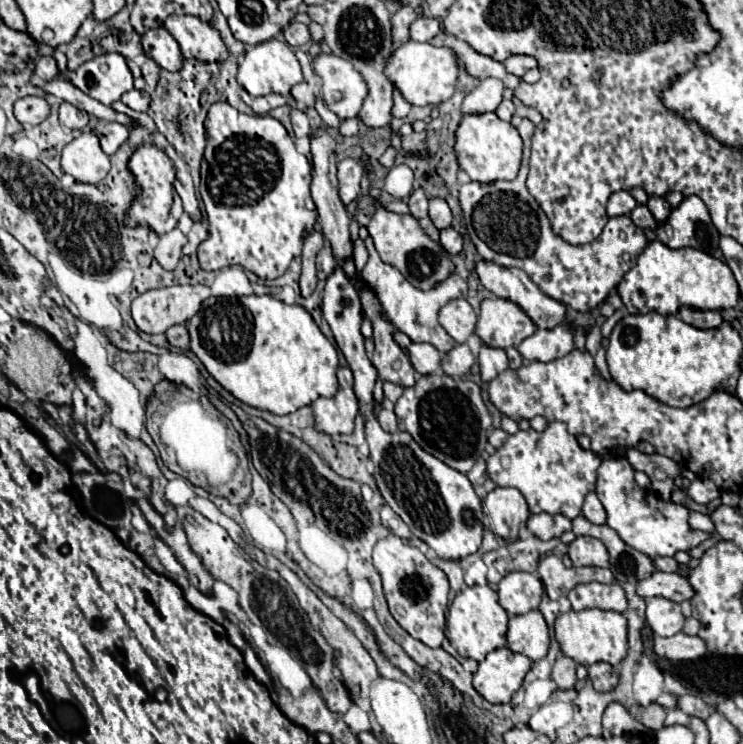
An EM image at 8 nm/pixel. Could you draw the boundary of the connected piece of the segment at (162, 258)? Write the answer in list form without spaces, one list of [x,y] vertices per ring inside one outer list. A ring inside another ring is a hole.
[[[179,228],[159,236],[159,246],[155,248],[155,260],[161,264],[161,268],[169,272],[175,270],[185,244],[187,244],[187,238]]]

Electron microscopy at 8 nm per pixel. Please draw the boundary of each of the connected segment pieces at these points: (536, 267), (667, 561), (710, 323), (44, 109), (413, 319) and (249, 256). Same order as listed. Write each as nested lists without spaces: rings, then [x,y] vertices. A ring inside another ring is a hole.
[[[523,118],[523,122],[517,128],[525,142],[525,148],[523,164],[515,180],[491,184],[469,182],[459,188],[459,204],[463,208],[467,234],[483,260],[491,260],[499,266],[519,268],[527,272],[527,276],[547,296],[579,312],[589,312],[597,308],[607,298],[609,290],[615,288],[621,282],[621,278],[635,266],[637,256],[647,246],[647,238],[629,216],[609,218],[601,236],[585,246],[571,246],[565,244],[559,236],[555,236],[545,212],[539,208],[539,204],[525,188],[533,128],[535,126],[529,118]]]
[[[655,558],[653,564],[655,564],[655,570],[659,572],[677,572],[679,568],[679,564],[673,558]]]
[[[681,308],[677,314],[683,322],[701,328],[701,330],[711,330],[711,328],[719,328],[723,324],[723,318],[717,310],[691,310],[691,308]]]
[[[25,96],[15,102],[15,118],[23,126],[35,126],[45,120],[49,114],[49,104],[45,98],[39,96]]]
[[[371,238],[365,240],[365,248],[369,250],[369,260],[367,260],[367,264],[365,264],[361,276],[363,276],[365,284],[367,284],[367,286],[375,292],[375,296],[377,296],[377,300],[379,300],[379,304],[381,304],[381,316],[383,316],[383,320],[391,322],[397,330],[405,332],[413,342],[427,342],[427,344],[433,344],[441,354],[449,352],[457,342],[455,342],[455,340],[443,330],[443,326],[437,322],[437,312],[439,312],[439,308],[441,308],[445,302],[449,302],[449,300],[453,300],[453,298],[463,298],[463,296],[467,296],[467,282],[465,282],[461,276],[451,274],[451,276],[447,276],[447,280],[439,282],[435,288],[419,290],[419,288],[415,288],[411,282],[407,282],[407,280],[403,278],[403,274],[401,274],[395,266],[385,264],[385,262],[379,258],[379,254],[377,254],[377,250],[375,250]]]
[[[225,102],[211,106],[207,116],[205,168],[201,170],[201,198],[209,218],[209,240],[199,246],[199,264],[203,270],[221,270],[239,264],[263,280],[279,278],[295,256],[301,256],[303,240],[315,226],[317,208],[311,200],[311,164],[297,152],[283,124],[271,116],[241,114]]]

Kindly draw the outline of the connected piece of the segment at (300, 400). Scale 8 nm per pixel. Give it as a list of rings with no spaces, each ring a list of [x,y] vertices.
[[[265,294],[265,296],[243,296],[241,300],[223,300],[223,298],[207,298],[205,302],[203,302],[203,306],[201,306],[201,310],[187,322],[187,328],[189,328],[189,334],[191,334],[191,352],[203,362],[203,366],[207,368],[207,372],[227,390],[227,392],[231,392],[237,400],[241,400],[241,402],[245,402],[245,404],[249,404],[249,406],[253,406],[253,408],[259,408],[259,410],[267,410],[267,412],[271,412],[271,414],[291,414],[291,412],[295,412],[295,410],[299,410],[299,408],[303,408],[303,406],[309,406],[311,402],[315,402],[317,398],[321,398],[321,396],[327,396],[327,398],[331,398],[331,396],[335,396],[335,392],[337,392],[337,378],[335,378],[335,370],[337,370],[337,366],[339,366],[339,358],[337,358],[337,348],[321,334],[321,330],[317,328],[317,324],[313,322],[313,318],[311,318],[311,314],[305,310],[305,308],[301,308],[301,306],[289,306],[289,304],[285,304],[285,302],[281,302],[281,300],[277,300],[277,298],[273,298],[273,296],[269,296],[269,294]]]

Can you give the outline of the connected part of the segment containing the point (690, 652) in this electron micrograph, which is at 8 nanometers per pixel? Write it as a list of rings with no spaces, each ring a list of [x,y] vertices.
[[[679,632],[671,638],[655,638],[653,650],[659,658],[667,658],[671,662],[697,660],[699,656],[707,654],[705,642],[699,636],[687,636],[683,632]]]

